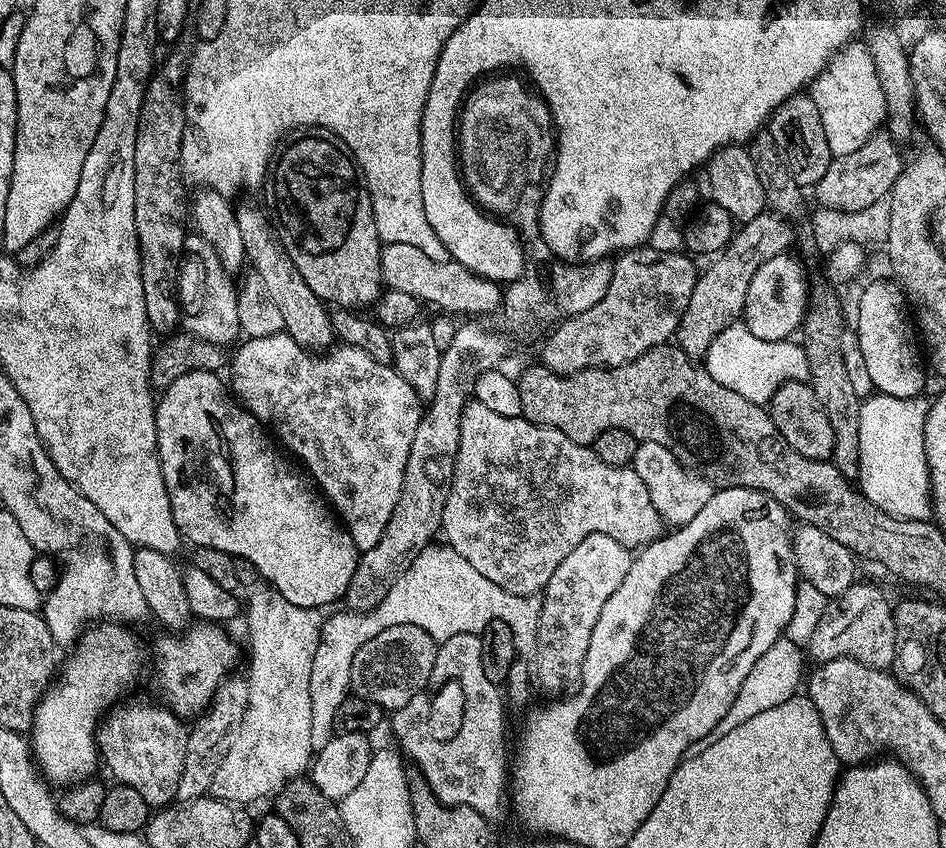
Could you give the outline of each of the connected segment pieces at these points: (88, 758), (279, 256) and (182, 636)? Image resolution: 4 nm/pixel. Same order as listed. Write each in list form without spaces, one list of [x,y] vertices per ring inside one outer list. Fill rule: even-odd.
[[[100,622],[89,627],[71,649],[72,657],[63,661],[58,679],[49,687],[36,705],[30,729],[32,755],[49,785],[75,786],[87,780],[98,768],[98,725],[113,707],[112,698],[120,696],[136,680],[140,672],[140,644],[135,636],[120,622]]]
[[[237,203],[235,209],[238,218],[238,230],[242,234],[242,242],[246,245],[247,263],[250,265],[251,271],[256,272],[258,278],[262,278],[270,298],[278,305],[284,322],[284,332],[290,338],[294,338],[294,342],[298,342],[298,346],[303,348],[309,350],[331,349],[334,344],[334,333],[329,309],[324,309],[327,308],[325,301],[320,300],[318,294],[314,294],[314,290],[310,290],[310,286],[306,286],[306,278],[302,278],[302,274],[298,274],[298,266],[294,266],[294,258],[290,258],[286,246],[280,241],[280,233],[275,223],[270,219],[269,213],[265,209],[263,212],[256,204]]]
[[[196,622],[179,634],[164,634],[166,636],[157,642],[156,680],[164,691],[163,703],[177,716],[199,717],[233,671],[231,668],[235,666],[240,652],[223,630],[225,629],[219,623]]]

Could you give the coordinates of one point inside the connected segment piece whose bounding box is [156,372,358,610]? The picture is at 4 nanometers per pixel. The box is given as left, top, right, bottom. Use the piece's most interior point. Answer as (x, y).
(229, 490)

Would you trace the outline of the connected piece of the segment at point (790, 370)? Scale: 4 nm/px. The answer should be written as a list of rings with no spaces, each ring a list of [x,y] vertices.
[[[733,322],[710,342],[706,367],[714,382],[722,382],[726,390],[734,390],[734,394],[742,394],[742,398],[755,404],[767,405],[778,386],[791,380],[808,380],[803,343],[792,343],[791,339],[766,342],[762,338],[754,338],[743,322]]]

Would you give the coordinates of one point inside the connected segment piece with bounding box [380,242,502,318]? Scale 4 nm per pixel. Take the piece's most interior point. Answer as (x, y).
(444, 283)

